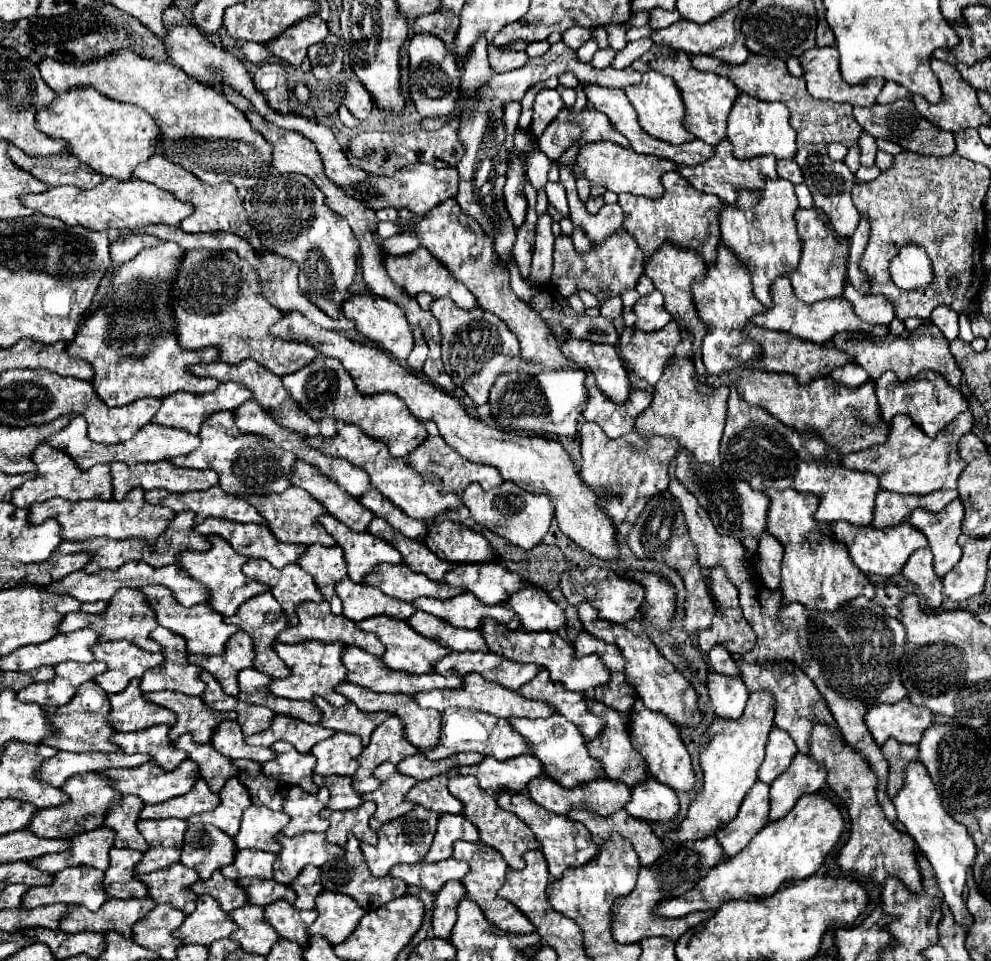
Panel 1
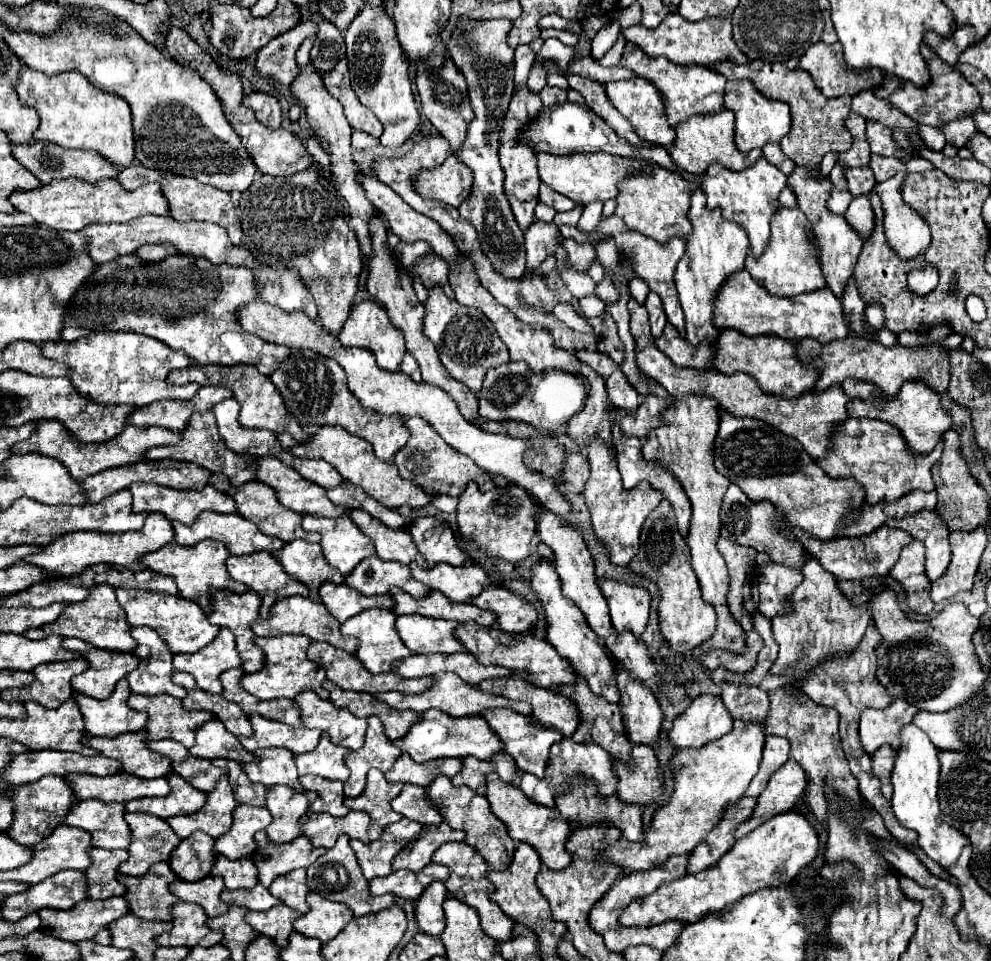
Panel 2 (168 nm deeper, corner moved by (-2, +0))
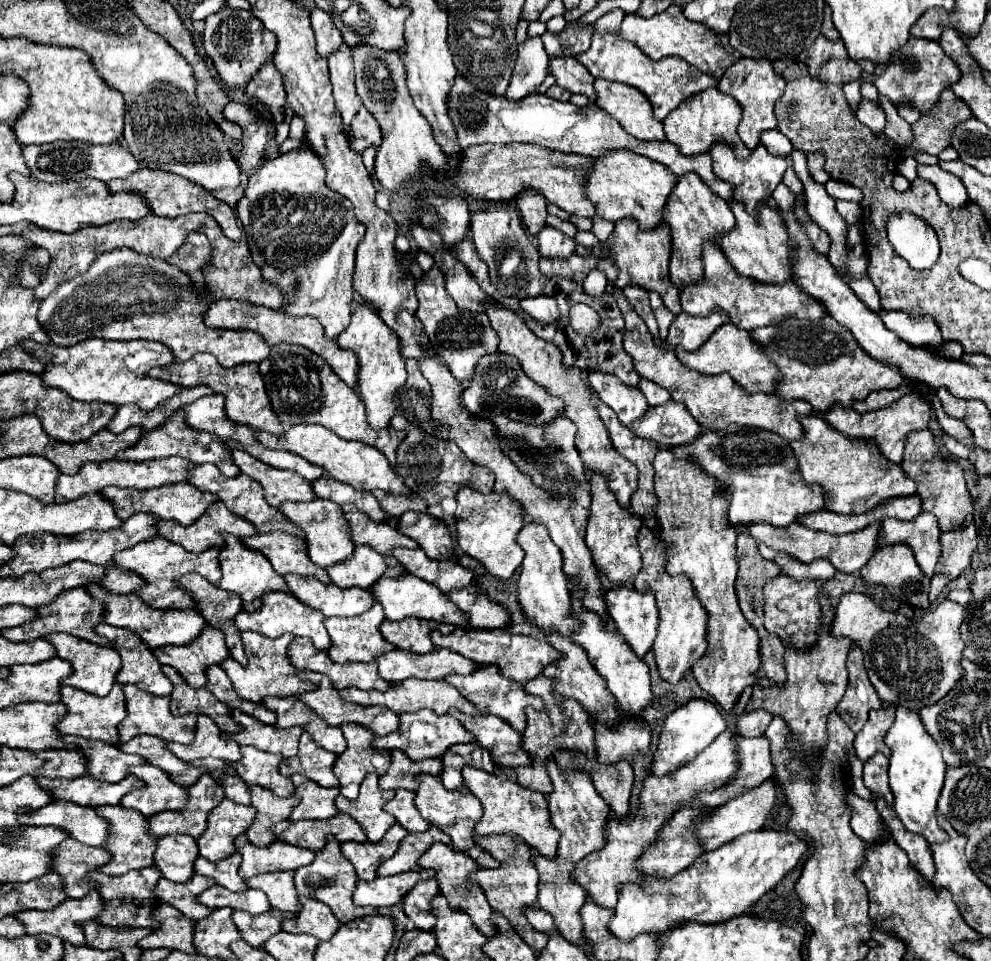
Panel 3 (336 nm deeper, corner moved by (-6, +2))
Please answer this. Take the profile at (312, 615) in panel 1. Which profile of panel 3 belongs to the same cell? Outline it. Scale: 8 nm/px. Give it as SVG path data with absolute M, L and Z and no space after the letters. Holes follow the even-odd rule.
M268 592L262 596L262 608L254 614L248 612L240 612L240 616L236 616L236 626L244 632L244 630L252 630L258 632L262 636L268 638L278 638L284 632L290 632L294 636L308 636L312 640L312 644L318 650L328 650L330 648L330 636L324 628L324 616L320 616L320 612L316 612L314 608L308 608L306 604L302 604L296 596L288 594L288 592Z

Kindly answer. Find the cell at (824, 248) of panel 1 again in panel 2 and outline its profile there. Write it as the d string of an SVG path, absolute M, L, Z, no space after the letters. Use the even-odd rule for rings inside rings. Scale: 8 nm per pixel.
M778 208L772 222L770 222L770 240L760 258L754 258L750 252L746 256L744 268L756 278L770 294L774 296L796 296L808 290L824 288L824 276L820 270L820 260L816 260L816 248L812 242L812 234L808 234L808 218L800 214L800 210Z

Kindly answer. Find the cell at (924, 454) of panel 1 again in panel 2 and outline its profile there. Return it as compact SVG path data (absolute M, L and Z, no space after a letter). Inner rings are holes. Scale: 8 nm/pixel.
M846 418L834 426L830 438L832 446L824 458L816 458L816 464L834 480L854 478L864 488L866 504L874 506L886 500L894 502L912 490L934 490L930 468L936 464L936 458L940 458L940 444L926 456L912 456L904 448L904 438L894 426L866 418Z

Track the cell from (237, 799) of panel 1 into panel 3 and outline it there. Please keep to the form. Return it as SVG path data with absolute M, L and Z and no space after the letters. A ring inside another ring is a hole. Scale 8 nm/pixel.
M210 774L200 776L200 780L188 788L188 806L178 812L160 812L150 816L150 832L156 836L166 834L188 834L200 838L208 826L208 812L224 800L224 788L212 780Z

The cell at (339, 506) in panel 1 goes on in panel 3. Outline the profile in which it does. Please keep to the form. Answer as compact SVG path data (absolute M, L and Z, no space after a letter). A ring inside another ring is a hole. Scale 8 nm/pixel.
M234 450L232 456L234 456L236 466L242 470L242 474L246 474L252 480L262 484L264 498L274 508L278 508L286 500L308 502L308 500L318 498L312 492L312 484L308 480L304 480L302 476L296 476L296 472L268 468L268 464L260 464L260 460L252 460L252 456L248 456L248 452Z

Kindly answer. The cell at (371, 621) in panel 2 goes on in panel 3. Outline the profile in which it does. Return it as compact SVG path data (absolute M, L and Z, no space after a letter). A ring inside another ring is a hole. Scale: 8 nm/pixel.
M374 604L368 612L354 616L354 618L324 618L324 626L332 638L332 648L328 650L330 658L346 664L346 662L376 662L376 656L384 654L384 652L392 652L392 644L388 644L388 640L384 640L384 636L380 636L380 624L384 622L384 612L380 608L380 604Z

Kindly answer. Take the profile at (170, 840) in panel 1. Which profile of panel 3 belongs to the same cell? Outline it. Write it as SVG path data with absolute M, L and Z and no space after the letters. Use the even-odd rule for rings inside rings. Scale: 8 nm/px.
M108 806L108 808L96 808L98 814L102 814L108 822L110 822L110 838L106 844L106 850L112 852L112 860L100 868L100 872L110 874L110 876L118 876L118 874L126 874L130 870L140 870L140 868L148 868L154 864L154 852L156 852L156 840L160 840L158 836L152 836L148 832L148 816L136 812L134 808L124 808L124 806Z

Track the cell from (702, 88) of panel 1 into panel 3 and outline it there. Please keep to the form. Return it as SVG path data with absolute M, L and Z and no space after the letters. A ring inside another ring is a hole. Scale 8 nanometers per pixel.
M620 8L598 18L594 24L596 32L594 32L590 48L584 54L576 56L576 60L582 62L594 78L624 82L624 84L630 84L630 86L638 88L640 92L644 92L654 108L656 120L664 120L676 106L680 106L680 102L704 92L708 88L718 86L718 80L714 76L708 76L706 72L700 72L698 68L692 68L688 62L684 62L680 58L652 60L652 58L644 56L644 52L640 52L640 48L636 48L636 44L624 40L618 34L622 18L624 18L624 12Z

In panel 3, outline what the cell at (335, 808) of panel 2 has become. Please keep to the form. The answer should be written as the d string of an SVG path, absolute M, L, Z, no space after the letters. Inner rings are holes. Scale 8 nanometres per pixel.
M292 774L292 782L302 802L292 810L290 820L328 820L336 816L336 796L340 796L338 788L324 788L306 776Z

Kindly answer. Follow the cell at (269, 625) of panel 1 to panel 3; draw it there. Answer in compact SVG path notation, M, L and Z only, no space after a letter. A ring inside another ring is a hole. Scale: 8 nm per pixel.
M188 574L176 580L180 588L188 590L194 594L198 602L198 612L204 616L204 620L220 628L226 636L226 646L232 654L234 660L240 664L248 664L248 656L244 654L242 640L240 640L240 630L234 624L236 614L242 610L242 600L234 592L224 592L222 588L216 588L208 580L204 580L200 574Z

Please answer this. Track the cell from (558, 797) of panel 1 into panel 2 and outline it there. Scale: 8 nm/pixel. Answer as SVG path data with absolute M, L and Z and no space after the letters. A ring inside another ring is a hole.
M564 738L564 742L556 742L550 750L550 758L548 758L548 766L546 766L546 772L544 772L544 778L536 778L532 774L522 774L522 782L520 782L520 788L534 800L534 802L540 802L542 806L548 806L548 808L554 808L554 794L558 790L566 790L570 778L574 774L582 774L582 776L588 776L592 778L598 788L600 788L600 794L614 794L616 792L616 774L612 774L612 756L602 748L602 746L596 746L596 742L574 742L572 738Z

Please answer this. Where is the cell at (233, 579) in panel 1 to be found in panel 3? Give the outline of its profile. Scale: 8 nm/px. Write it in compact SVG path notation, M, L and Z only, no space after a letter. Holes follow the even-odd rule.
M156 536L154 540L146 540L140 542L128 550L116 552L114 556L114 564L120 568L128 568L132 572L136 572L138 576L142 576L146 580L146 586L142 590L136 590L136 594L152 608L196 608L196 604L192 604L192 596L188 596L188 592L180 592L180 588L176 588L176 580L184 574L192 574L198 572L200 576L204 576L208 582L218 584L222 578L220 572L220 562L218 562L218 550L216 546L196 554L196 552L186 552L184 548L180 548L178 544L172 544L160 536Z

